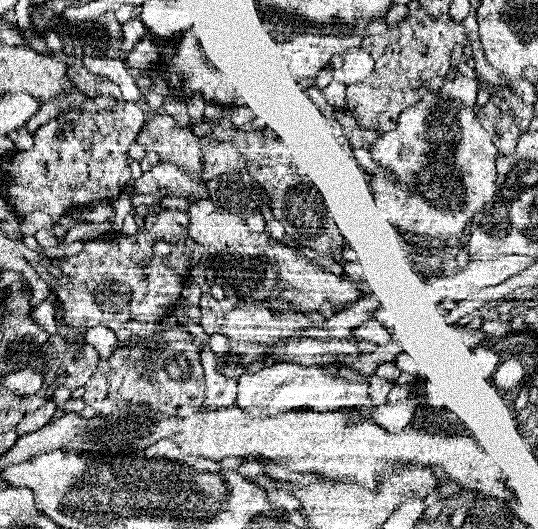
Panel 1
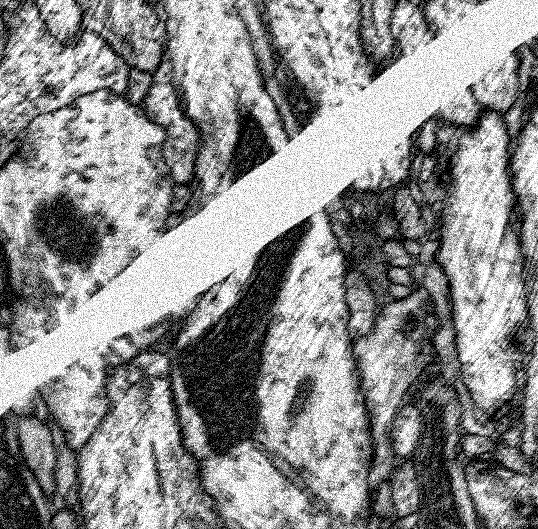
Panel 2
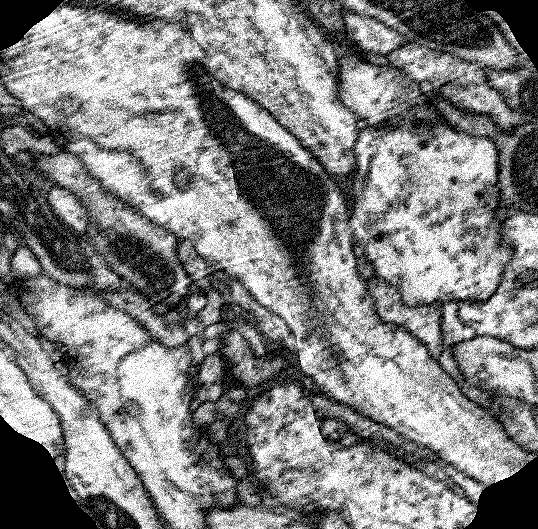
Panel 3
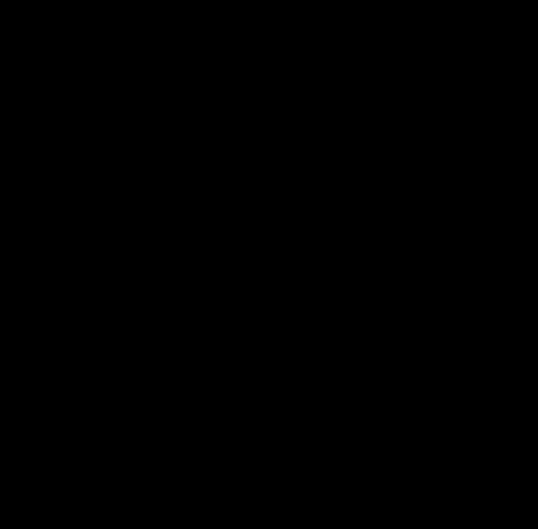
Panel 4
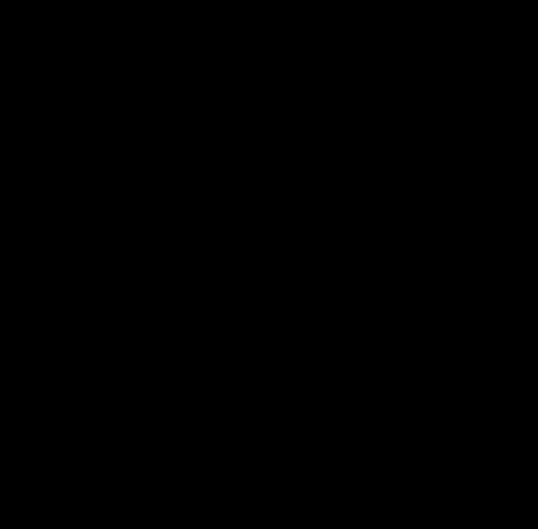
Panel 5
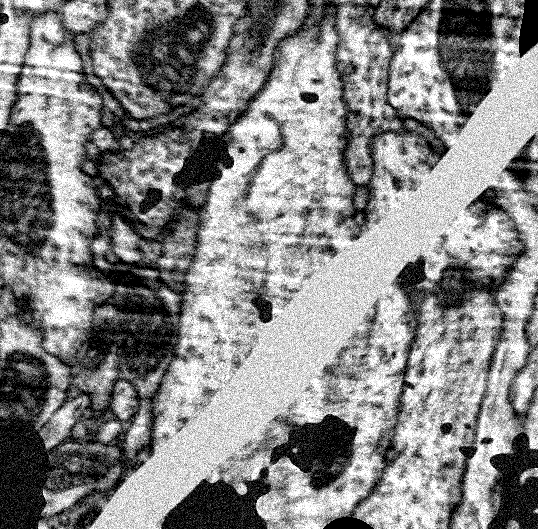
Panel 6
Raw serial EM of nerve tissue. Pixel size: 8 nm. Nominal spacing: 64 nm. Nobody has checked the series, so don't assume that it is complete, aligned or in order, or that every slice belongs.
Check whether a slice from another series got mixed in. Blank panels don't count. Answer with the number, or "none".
1

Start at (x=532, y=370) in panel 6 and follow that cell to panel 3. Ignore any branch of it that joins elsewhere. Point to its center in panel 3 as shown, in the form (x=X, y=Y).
(x=371, y=35)

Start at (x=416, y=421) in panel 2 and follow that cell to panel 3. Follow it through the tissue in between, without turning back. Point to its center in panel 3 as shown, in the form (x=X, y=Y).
(x=62, y=200)

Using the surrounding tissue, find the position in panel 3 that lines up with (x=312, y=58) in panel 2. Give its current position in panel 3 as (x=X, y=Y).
(x=344, y=464)

